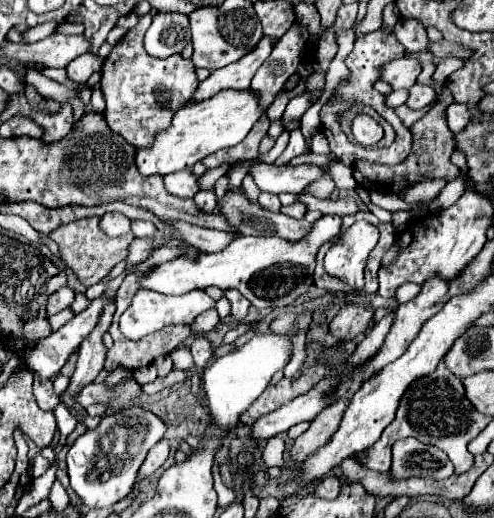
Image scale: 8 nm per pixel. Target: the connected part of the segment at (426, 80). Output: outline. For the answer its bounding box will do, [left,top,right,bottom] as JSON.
[353,51,461,193]

